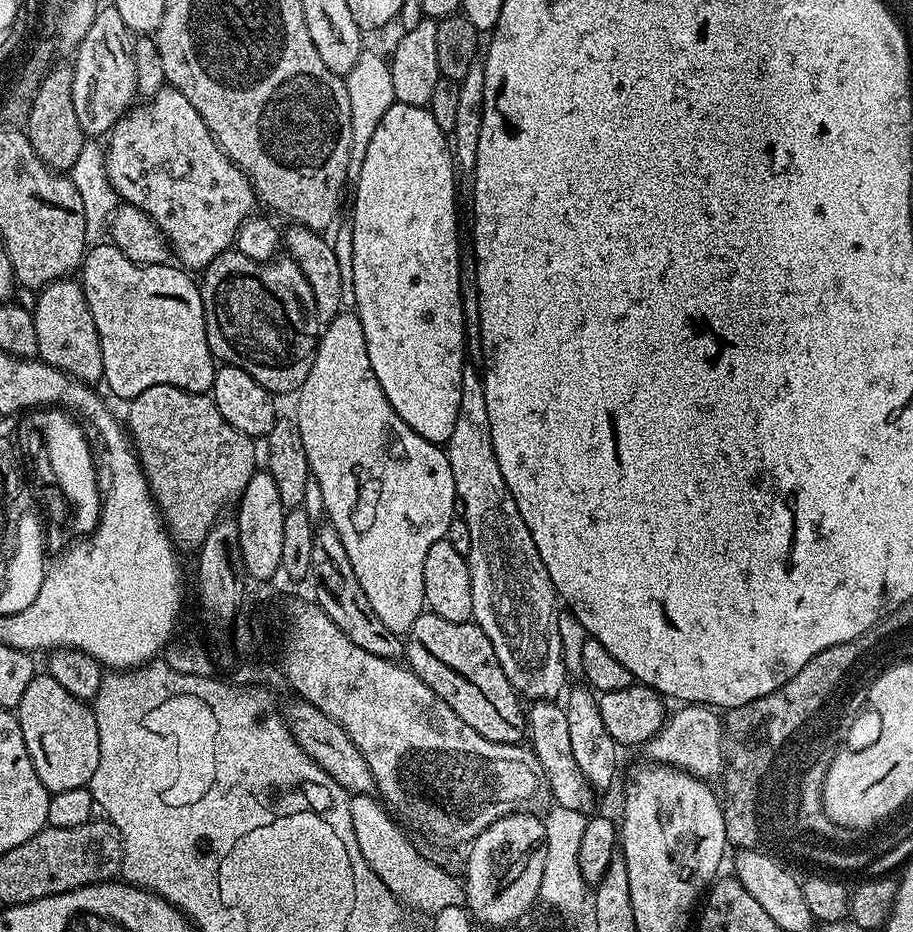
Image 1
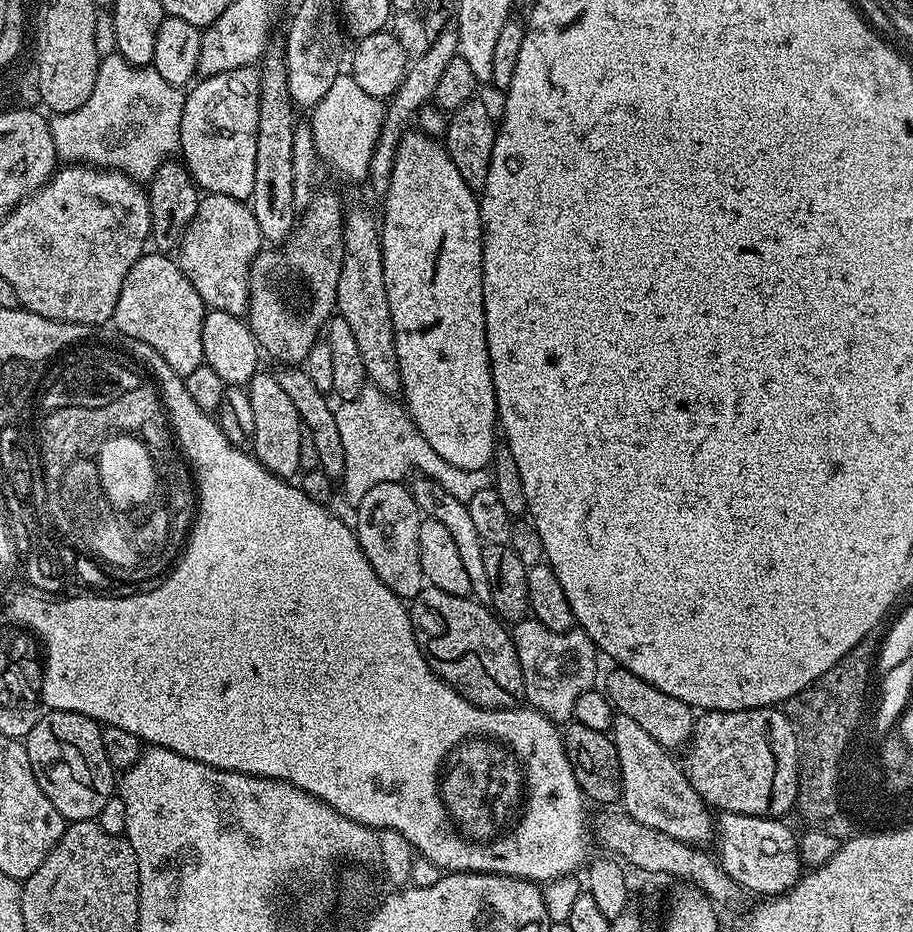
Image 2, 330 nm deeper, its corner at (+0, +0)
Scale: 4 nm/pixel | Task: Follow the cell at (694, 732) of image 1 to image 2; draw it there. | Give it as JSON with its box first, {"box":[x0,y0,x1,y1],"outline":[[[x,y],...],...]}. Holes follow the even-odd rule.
{"box":[682,706,799,818],"outline":[[[773,706],[770,708],[747,708],[746,710],[738,710],[737,712],[709,712],[705,711],[703,713],[704,716],[695,721],[692,726],[692,738],[690,741],[690,747],[687,749],[688,757],[685,760],[682,760],[682,767],[684,769],[684,775],[687,776],[688,781],[690,782],[690,786],[694,786],[694,790],[698,790],[698,794],[700,797],[704,799],[705,804],[708,805],[709,809],[715,810],[717,813],[724,813],[724,812],[733,812],[734,814],[744,814],[744,815],[754,815],[754,816],[766,816],[766,817],[777,817],[777,818],[784,818],[787,817],[787,812],[790,813],[796,807],[796,795],[799,792],[796,788],[796,784],[792,784],[792,764],[796,764],[796,760],[792,760],[792,732],[788,732],[788,724],[784,724],[784,710],[781,710],[779,707]],[[764,728],[785,728],[784,729],[784,748],[780,748],[780,756],[776,756],[776,744],[772,744],[772,748],[768,748],[768,736],[764,736]]]}

